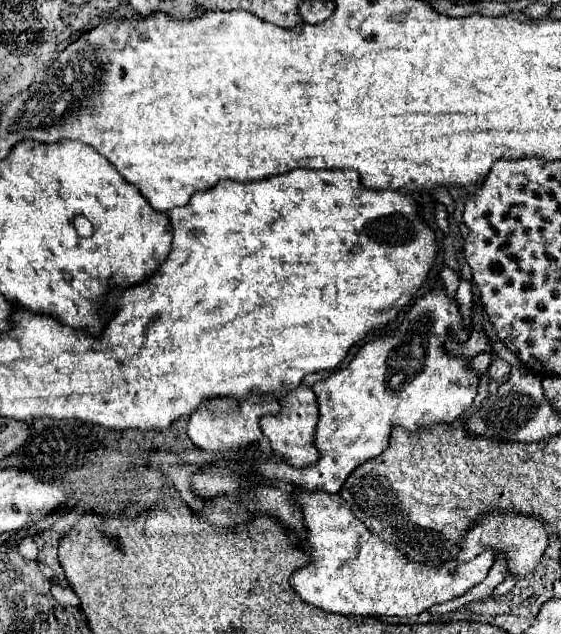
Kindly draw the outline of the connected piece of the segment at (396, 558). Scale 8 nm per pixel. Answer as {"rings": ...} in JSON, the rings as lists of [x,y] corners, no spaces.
{"rings":[[[292,489],[292,493],[304,513],[310,555],[310,563],[292,575],[292,587],[306,603],[328,613],[356,617],[418,615],[436,603],[446,603],[464,595],[480,583],[492,567],[492,553],[474,557],[464,565],[456,565],[454,557],[442,567],[416,565],[394,545],[376,539],[376,535],[352,515],[348,503],[342,501],[340,495],[328,495],[324,491],[308,493],[302,489]]]}

